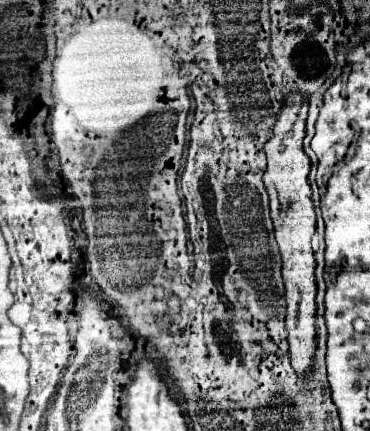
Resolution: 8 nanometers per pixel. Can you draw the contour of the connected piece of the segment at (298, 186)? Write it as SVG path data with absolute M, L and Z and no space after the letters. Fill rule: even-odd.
M294 91L294 95L284 97L284 109L278 113L276 123L272 125L272 137L264 145L268 167L264 171L264 187L270 195L270 213L272 223L276 231L276 241L282 255L282 277L286 287L286 303L288 303L288 315L286 315L286 331L288 331L288 343L290 343L290 357L292 367L298 373L306 373L312 367L314 349L316 349L316 327L314 327L314 313L316 313L316 279L314 279L314 253L310 247L310 239L316 231L316 215L312 205L312 191L308 185L308 173L310 173L310 159L304 153L302 141L304 141L304 125L306 125L306 113L308 113L308 101Z

